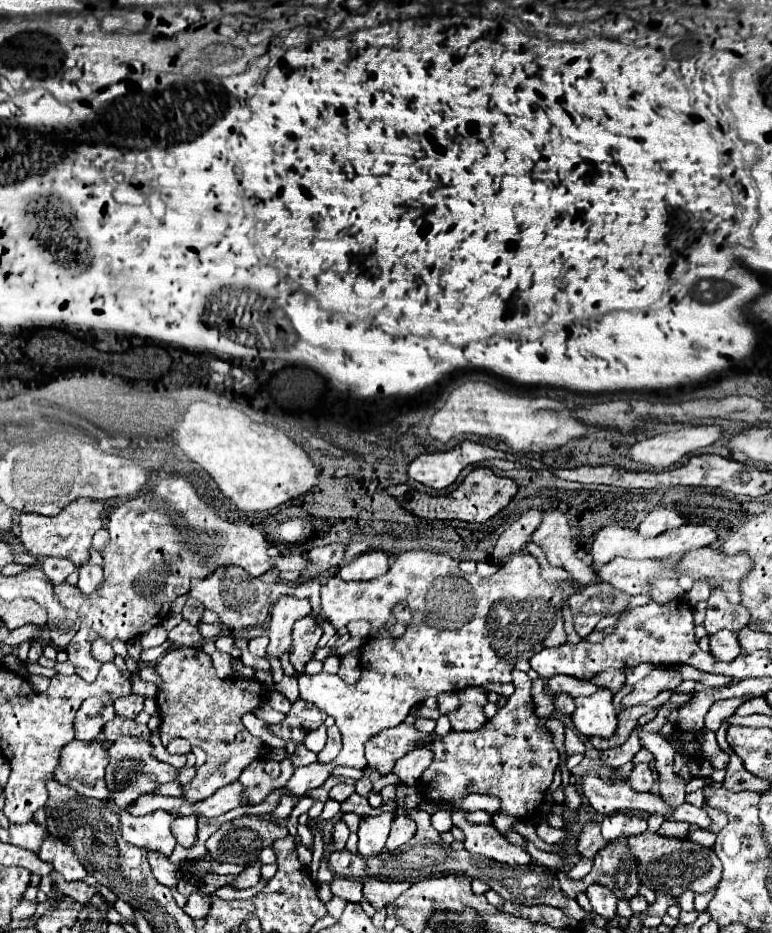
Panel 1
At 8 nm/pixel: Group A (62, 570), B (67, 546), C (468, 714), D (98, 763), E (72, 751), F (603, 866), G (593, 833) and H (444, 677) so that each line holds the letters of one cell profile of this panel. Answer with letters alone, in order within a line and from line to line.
A
B
C
D E
F
G
H

